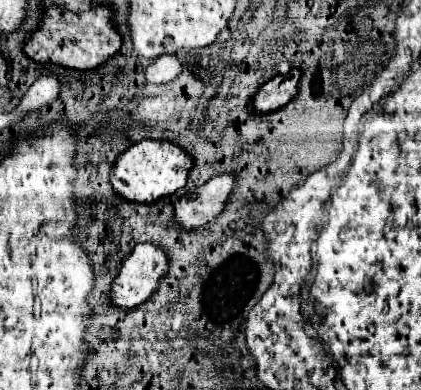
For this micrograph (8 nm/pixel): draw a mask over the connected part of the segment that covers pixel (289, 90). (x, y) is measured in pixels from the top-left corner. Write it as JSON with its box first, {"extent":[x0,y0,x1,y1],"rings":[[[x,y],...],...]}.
{"extent":[252,67,300,115],"rings":[[[292,67],[288,73],[276,75],[268,83],[260,85],[258,93],[252,99],[254,111],[258,115],[264,115],[264,113],[270,113],[270,111],[286,105],[298,93],[298,81],[300,81],[300,71],[296,67]]]}

